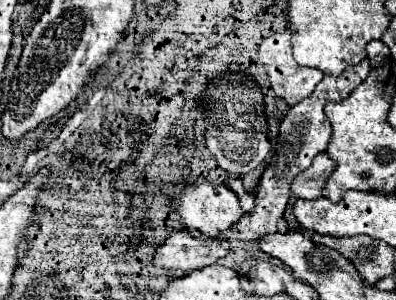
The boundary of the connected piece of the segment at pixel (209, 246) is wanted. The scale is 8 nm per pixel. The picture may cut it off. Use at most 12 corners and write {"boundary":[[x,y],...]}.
{"boundary":[[173,232],[153,264],[183,274],[211,266],[227,242]]}

